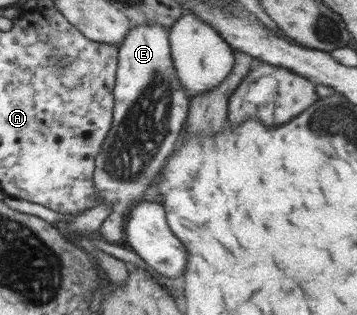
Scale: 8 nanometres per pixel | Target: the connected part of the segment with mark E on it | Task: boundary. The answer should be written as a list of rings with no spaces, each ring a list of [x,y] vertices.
[[[158,23],[132,27],[119,46],[117,73],[113,90],[113,123],[95,158],[93,179],[101,203],[113,203],[112,212],[101,225],[101,238],[108,243],[121,245],[126,232],[126,213],[137,202],[144,201],[146,190],[154,182],[169,154],[177,145],[177,138],[188,121],[190,98],[183,89],[172,60],[169,30]]]

